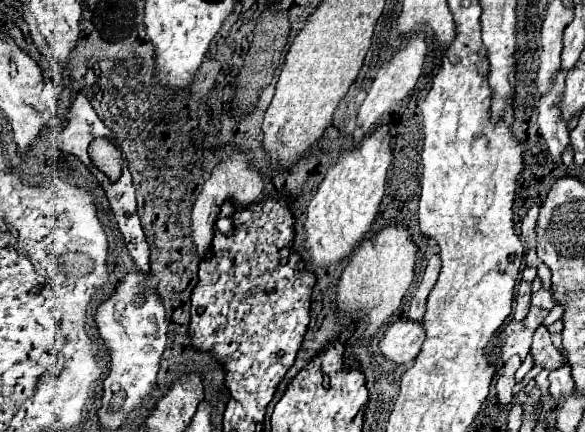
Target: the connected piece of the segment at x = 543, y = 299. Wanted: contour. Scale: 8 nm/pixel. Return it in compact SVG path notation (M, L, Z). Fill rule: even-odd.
M540 289L540 291L536 291L534 295L532 295L532 305L540 305L542 309L552 309L554 305L556 305L556 301L554 301L554 297L552 297L552 293L550 293L550 289Z

